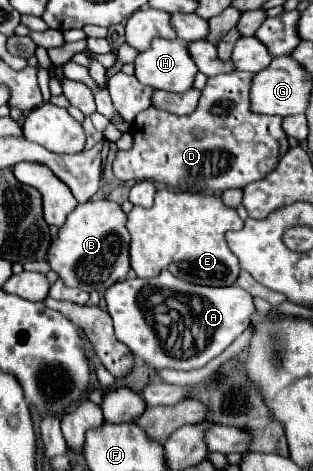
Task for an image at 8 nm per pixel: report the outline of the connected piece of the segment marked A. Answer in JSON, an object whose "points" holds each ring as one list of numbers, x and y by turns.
{"points":[[168,271,148,279,134,277,114,283,106,291,106,305,114,319,116,337,128,345,134,357,156,371,204,367,248,329,250,315,254,313,252,295,238,285,192,285]]}

